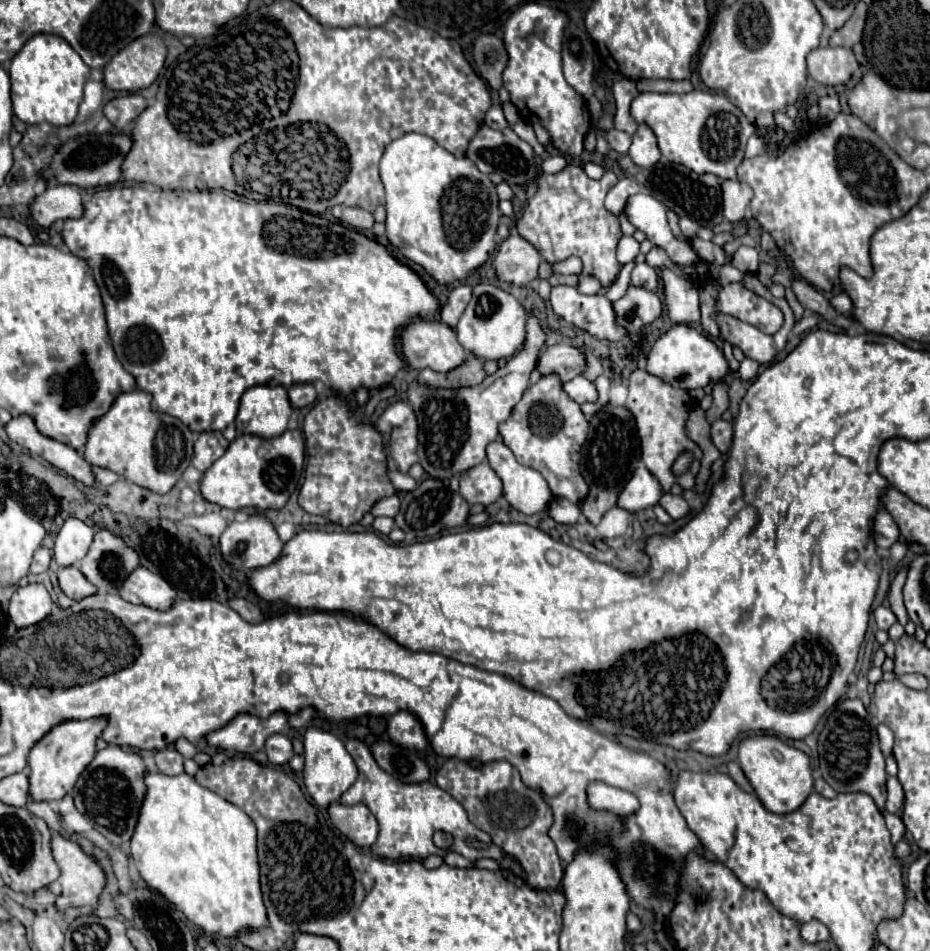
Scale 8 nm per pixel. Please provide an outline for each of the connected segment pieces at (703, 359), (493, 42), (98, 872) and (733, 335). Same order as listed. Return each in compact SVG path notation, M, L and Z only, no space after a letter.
M676 325L670 331L662 333L652 345L650 353L646 355L646 371L662 377L666 383L674 387L690 391L690 389L706 387L710 383L718 383L720 379L724 379L728 371L728 361L724 359L722 351L706 335L702 335L690 325Z
M480 35L474 41L474 63L480 73L480 77L492 87L502 87L502 71L506 67L506 49L502 45L502 39L494 35Z
M52 831L50 847L52 847L54 861L60 867L60 877L56 881L48 883L48 887L46 887L56 897L56 903L54 903L56 909L60 913L66 913L68 909L78 909L78 907L84 907L84 905L96 907L98 905L98 897L104 891L104 887L106 887L106 873L102 871L98 861L92 855L84 853L78 843L70 841L70 839L64 839L56 831Z
M744 273L742 283L744 283L746 287L752 287L752 291L756 291L758 295L766 297L768 301L772 301L776 307L780 307L780 309L782 309L782 313L784 313L784 325L782 325L782 329L780 329L778 333L774 333L774 335L766 335L766 333L762 333L760 329L756 329L756 327L752 327L752 325L748 325L748 323L742 323L740 319L730 317L730 315L720 313L720 311L716 311L714 321L716 321L716 323L718 323L718 327L720 327L720 339L722 339L722 341L728 341L730 345L740 347L740 349L742 349L742 353L744 353L746 357L750 357L750 359L758 361L760 365L766 365L766 363L770 363L770 361L776 357L776 353L778 353L778 351L782 351L782 349L784 349L786 339L788 339L788 333L790 333L790 329L794 327L794 313L792 313L792 309L788 307L786 299L776 299L774 295L770 295L770 291L768 291L768 289L766 289L760 281L758 281L756 273Z

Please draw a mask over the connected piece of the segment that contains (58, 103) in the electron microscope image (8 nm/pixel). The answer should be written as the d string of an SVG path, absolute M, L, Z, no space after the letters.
M50 33L34 35L26 41L10 65L10 97L14 115L28 125L40 125L44 121L56 127L74 123L88 77L90 67L66 39Z

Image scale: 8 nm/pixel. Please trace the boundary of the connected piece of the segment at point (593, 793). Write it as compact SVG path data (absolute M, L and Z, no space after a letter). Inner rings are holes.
M592 781L588 785L588 805L596 811L608 811L614 813L620 823L624 825L630 815L634 815L640 807L638 797L632 791L626 789L616 789L600 781Z

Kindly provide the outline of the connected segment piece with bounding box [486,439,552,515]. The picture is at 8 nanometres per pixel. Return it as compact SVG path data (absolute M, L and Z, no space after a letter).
M500 439L486 447L486 457L490 467L502 479L504 499L514 509L526 515L534 515L548 507L552 493L546 479L536 469L520 465L514 459L514 453L510 453L510 449Z

